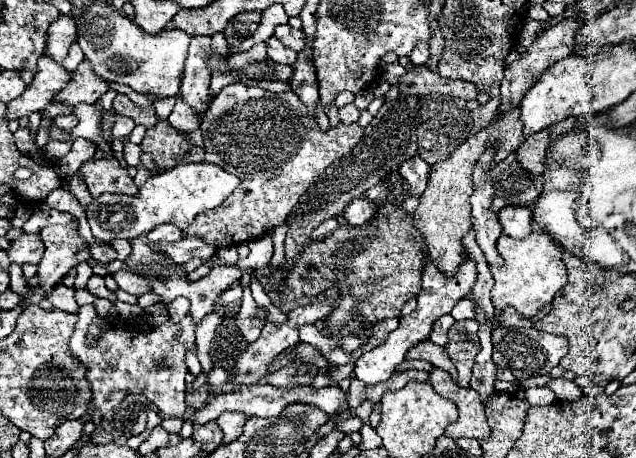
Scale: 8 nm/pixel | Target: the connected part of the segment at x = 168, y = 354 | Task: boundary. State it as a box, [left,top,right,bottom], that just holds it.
[69,304,197,430]

